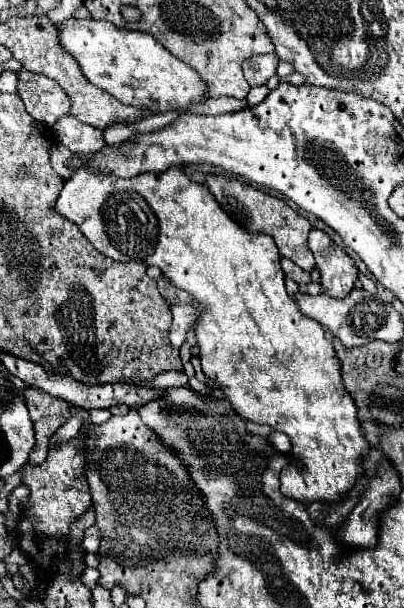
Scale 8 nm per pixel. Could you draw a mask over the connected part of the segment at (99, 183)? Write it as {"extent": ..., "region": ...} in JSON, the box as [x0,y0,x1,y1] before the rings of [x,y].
{"extent":[54,166,368,502],"region":[[[182,166],[158,174],[140,174],[136,178],[100,176],[88,170],[76,170],[60,190],[54,210],[74,222],[96,250],[120,262],[144,262],[158,266],[162,274],[178,288],[190,292],[204,304],[204,314],[196,322],[196,340],[200,346],[202,370],[216,380],[234,406],[234,410],[256,424],[284,432],[290,442],[290,464],[280,472],[280,492],[300,502],[336,502],[360,478],[360,458],[368,454],[368,440],[360,430],[356,404],[342,382],[340,358],[326,330],[304,316],[296,302],[286,294],[284,272],[276,244],[266,234],[248,234],[228,220],[208,188],[194,184],[182,172]]]}

